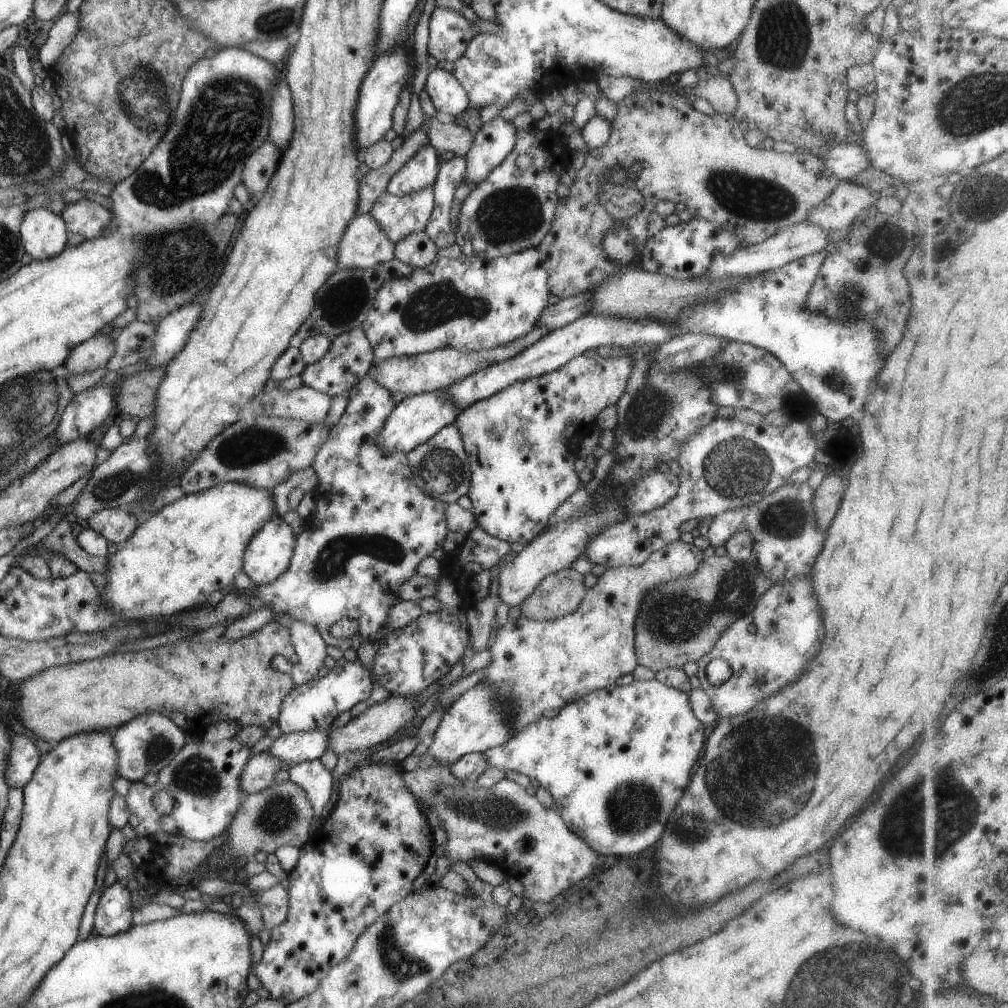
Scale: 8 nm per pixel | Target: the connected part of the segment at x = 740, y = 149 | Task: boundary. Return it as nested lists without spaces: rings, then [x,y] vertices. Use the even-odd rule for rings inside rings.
[[[667,80],[662,81],[661,83],[655,83],[653,87],[644,89],[643,91],[632,92],[629,96],[622,98],[616,103],[617,112],[609,121],[610,133],[608,134],[607,140],[601,146],[598,146],[593,150],[588,149],[583,165],[576,171],[574,179],[568,185],[569,194],[567,194],[567,197],[558,199],[551,226],[549,227],[547,234],[541,239],[541,242],[534,248],[539,253],[544,269],[547,271],[547,290],[550,294],[553,294],[553,296],[557,296],[559,299],[566,299],[579,295],[580,293],[589,290],[591,287],[597,286],[603,279],[606,279],[615,271],[618,271],[627,265],[639,263],[641,250],[643,246],[645,246],[647,237],[649,236],[646,231],[648,214],[654,210],[654,206],[659,201],[670,200],[674,203],[683,202],[685,205],[684,208],[686,208],[693,217],[703,217],[704,219],[717,223],[719,226],[725,227],[727,230],[737,233],[738,237],[742,240],[742,246],[747,246],[763,242],[778,230],[807,218],[810,210],[814,209],[820,202],[823,202],[824,198],[827,198],[827,195],[830,195],[831,192],[833,192],[833,189],[839,184],[840,180],[834,174],[831,174],[831,171],[827,167],[824,168],[824,160],[822,157],[812,155],[811,153],[796,153],[795,151],[792,153],[778,153],[772,148],[767,150],[759,149],[757,147],[749,147],[745,143],[745,138],[743,137],[744,133],[739,130],[739,122],[737,122],[733,114],[722,114],[720,117],[716,118],[701,114],[687,103],[687,100],[685,99],[686,95],[678,95],[670,88],[670,86],[671,85],[667,84]],[[620,169],[623,169],[623,174],[626,174],[628,183],[632,184],[633,187],[635,187],[635,190],[638,190],[641,193],[644,200],[644,205],[639,209],[638,213],[631,215],[628,219],[623,219],[621,222],[617,222],[617,225],[623,225],[628,230],[628,233],[632,236],[632,241],[634,242],[634,256],[627,265],[619,265],[618,263],[607,259],[602,253],[600,245],[603,235],[609,231],[610,226],[613,226],[616,222],[611,218],[610,214],[607,214],[607,210],[600,205],[599,191],[603,186],[607,186],[612,173],[619,171]]]

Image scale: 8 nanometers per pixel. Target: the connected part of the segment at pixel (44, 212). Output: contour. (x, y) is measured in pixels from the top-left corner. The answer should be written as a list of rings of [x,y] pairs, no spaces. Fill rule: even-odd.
[[[43,207],[24,211],[19,232],[23,246],[32,259],[52,257],[66,245],[66,230],[61,215]]]

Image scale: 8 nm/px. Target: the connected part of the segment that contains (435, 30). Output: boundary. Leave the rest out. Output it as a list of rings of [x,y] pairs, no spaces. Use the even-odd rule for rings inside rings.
[[[436,6],[428,20],[426,54],[437,62],[455,62],[474,35],[471,25],[459,11]]]

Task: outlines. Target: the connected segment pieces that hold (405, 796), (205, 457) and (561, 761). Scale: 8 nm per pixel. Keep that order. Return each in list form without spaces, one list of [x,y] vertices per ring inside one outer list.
[[[376,761],[344,774],[339,780],[339,798],[331,809],[329,816],[322,819],[318,830],[315,833],[310,833],[310,838],[298,849],[298,861],[293,870],[290,870],[287,875],[288,911],[285,920],[271,929],[270,938],[267,944],[263,945],[262,955],[257,962],[252,962],[250,966],[250,971],[259,979],[262,986],[268,990],[269,998],[282,1001],[285,1005],[288,1005],[313,992],[319,986],[319,981],[328,973],[328,970],[347,956],[347,953],[353,948],[356,938],[367,926],[378,916],[381,916],[394,902],[412,891],[411,882],[425,868],[427,859],[432,855],[435,844],[432,839],[432,827],[427,823],[425,814],[422,814],[419,810],[419,801],[406,787],[400,772],[400,764]]]
[[[247,416],[236,420],[226,426],[219,434],[216,434],[199,452],[197,458],[187,465],[185,472],[178,480],[178,484],[184,494],[196,493],[221,483],[236,482],[252,487],[271,490],[277,484],[287,480],[295,471],[311,466],[315,453],[327,440],[331,427],[326,426],[323,420],[316,423],[308,423],[297,419],[285,417]]]
[[[657,679],[640,681],[634,680],[627,685],[609,685],[594,691],[588,692],[574,701],[563,705],[552,718],[539,717],[530,725],[525,725],[517,731],[509,740],[493,748],[484,750],[481,754],[485,757],[489,767],[497,767],[503,772],[513,770],[521,772],[530,778],[535,778],[540,786],[546,788],[552,796],[555,810],[566,822],[567,828],[582,838],[595,852],[605,856],[629,856],[637,854],[649,846],[653,846],[659,840],[659,834],[663,832],[663,822],[667,820],[667,814],[673,810],[675,803],[681,798],[684,788],[690,779],[691,766],[699,756],[699,750],[705,742],[705,726],[693,716],[687,694],[676,688],[664,685]]]

